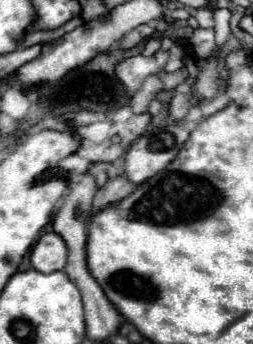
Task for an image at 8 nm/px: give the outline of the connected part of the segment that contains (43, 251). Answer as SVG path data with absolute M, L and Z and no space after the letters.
M45 232L39 236L39 240L33 246L31 252L31 264L39 272L55 272L65 268L65 256L69 256L69 250L65 248L65 240L57 236L55 232Z

